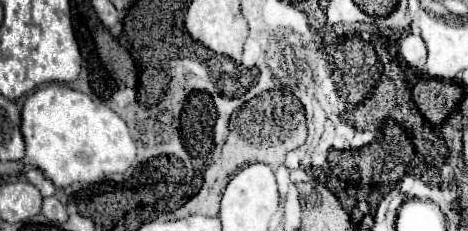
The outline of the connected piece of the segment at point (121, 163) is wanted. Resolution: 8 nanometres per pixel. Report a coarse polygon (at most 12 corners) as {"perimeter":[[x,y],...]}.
{"perimeter":[[62,84],[22,108],[24,162],[58,188],[126,172],[136,144]]}

